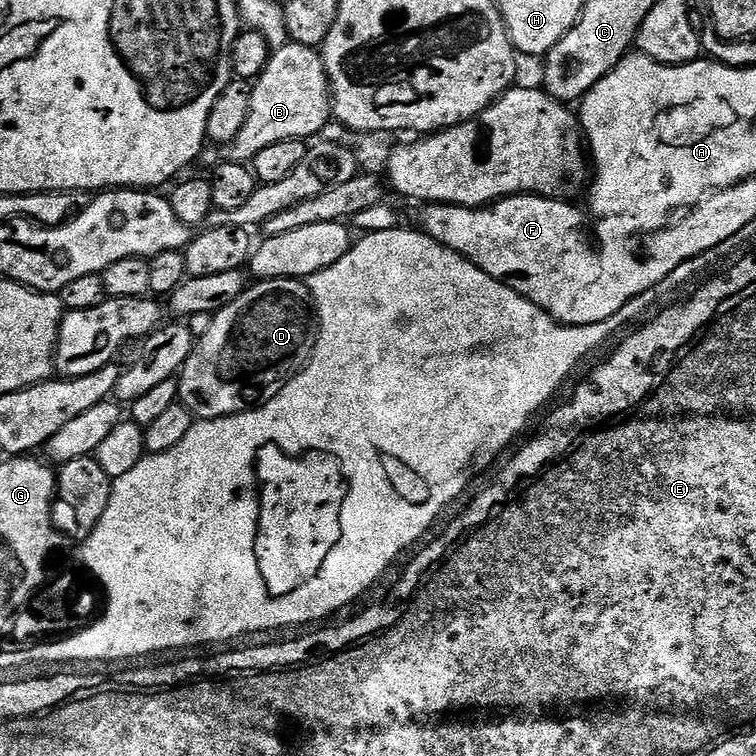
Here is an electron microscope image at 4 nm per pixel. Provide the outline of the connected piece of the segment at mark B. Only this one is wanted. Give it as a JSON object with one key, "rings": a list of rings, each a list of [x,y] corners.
{"rings":[[[289,42],[269,55],[264,72],[252,84],[250,114],[246,118],[246,126],[238,130],[229,144],[216,151],[220,152],[220,156],[208,150],[203,153],[202,160],[208,166],[215,166],[225,160],[251,162],[259,152],[266,150],[266,146],[274,146],[274,142],[307,141],[308,136],[319,137],[319,132],[330,121],[331,111],[332,97],[323,55],[315,48]]]}

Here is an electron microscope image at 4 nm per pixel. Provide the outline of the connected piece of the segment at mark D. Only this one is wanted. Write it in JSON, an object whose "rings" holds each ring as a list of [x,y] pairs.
{"rings":[[[256,280],[249,283],[248,287],[244,289],[244,292],[238,294],[238,298],[234,298],[234,302],[230,302],[230,306],[226,306],[223,310],[213,315],[210,322],[210,330],[206,330],[206,334],[195,341],[190,358],[184,363],[183,368],[178,373],[179,403],[184,404],[186,410],[190,410],[192,417],[198,420],[216,420],[219,417],[233,416],[239,412],[246,412],[250,408],[258,408],[270,398],[274,398],[274,394],[278,394],[278,390],[282,390],[282,386],[286,386],[290,380],[304,369],[304,365],[312,357],[317,335],[318,321],[316,319],[312,290],[305,281]]]}

